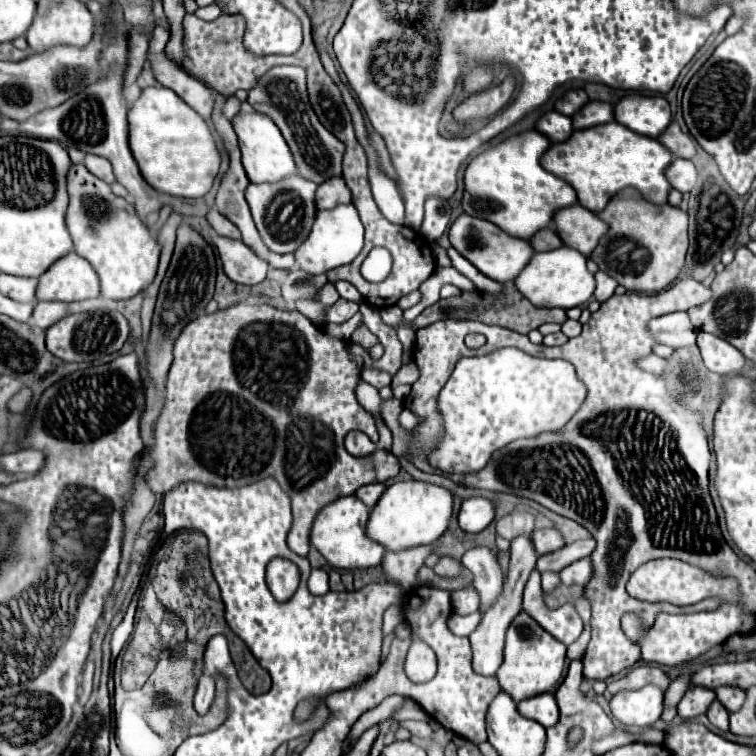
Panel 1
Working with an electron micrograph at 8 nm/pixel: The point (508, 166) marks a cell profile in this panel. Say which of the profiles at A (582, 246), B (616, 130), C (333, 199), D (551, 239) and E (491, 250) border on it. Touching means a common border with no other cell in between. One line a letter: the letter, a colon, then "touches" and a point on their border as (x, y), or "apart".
A: touches (559, 209)
B: touches (557, 175)
C: apart
D: touches (538, 230)
E: touches (497, 226)

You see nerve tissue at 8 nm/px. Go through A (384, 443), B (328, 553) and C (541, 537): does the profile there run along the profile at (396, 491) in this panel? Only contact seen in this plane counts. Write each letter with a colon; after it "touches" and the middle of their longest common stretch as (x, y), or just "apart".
A: apart
B: touches (368, 536)
C: apart

